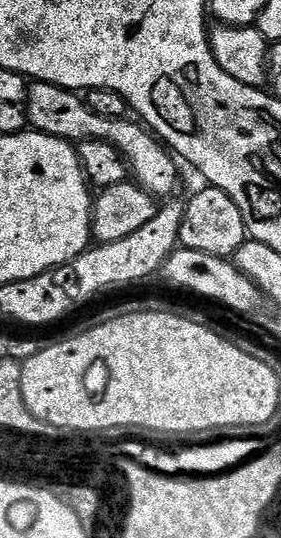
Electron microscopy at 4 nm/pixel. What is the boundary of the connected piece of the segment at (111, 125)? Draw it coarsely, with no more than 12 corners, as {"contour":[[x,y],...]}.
{"contour":[[27,90],[30,128],[62,141],[107,141],[152,197],[179,169],[138,120],[101,119],[78,92]]}

